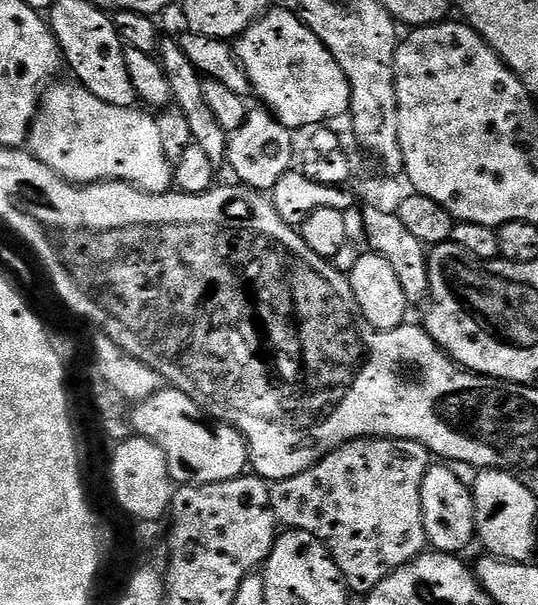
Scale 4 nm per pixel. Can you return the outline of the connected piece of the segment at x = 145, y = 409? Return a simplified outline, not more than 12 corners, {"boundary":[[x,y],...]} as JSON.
{"boundary":[[181,390],[135,403],[133,431],[166,452],[173,483],[214,484],[249,469],[233,426]]}

